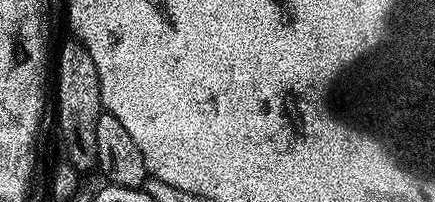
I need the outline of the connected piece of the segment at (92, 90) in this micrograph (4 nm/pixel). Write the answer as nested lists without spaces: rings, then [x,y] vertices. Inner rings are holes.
[[[69,38],[64,45],[60,48],[60,57],[55,57],[54,60],[54,76],[56,72],[56,116],[60,119],[60,140],[64,143],[64,154],[66,158],[71,161],[74,167],[76,167],[77,172],[84,174],[87,173],[87,168],[90,170],[96,168],[96,151],[98,150],[98,118],[102,111],[102,105],[100,103],[100,83],[98,82],[98,70],[94,66],[94,58],[90,58],[90,54],[86,50],[86,46],[82,46],[80,41],[75,38]]]

